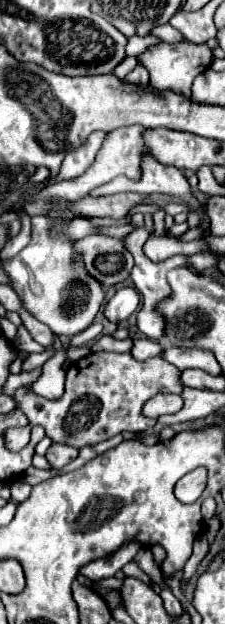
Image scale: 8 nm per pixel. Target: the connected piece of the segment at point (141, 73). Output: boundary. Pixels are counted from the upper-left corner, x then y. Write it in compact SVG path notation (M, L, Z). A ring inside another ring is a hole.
M139 64L133 72L129 72L123 82L127 84L135 84L135 86L149 86L149 72Z

